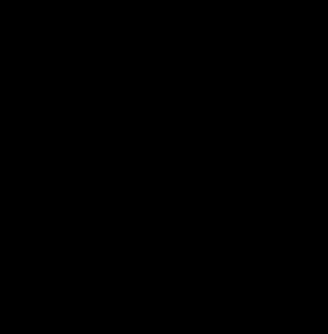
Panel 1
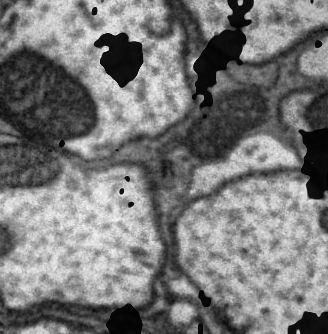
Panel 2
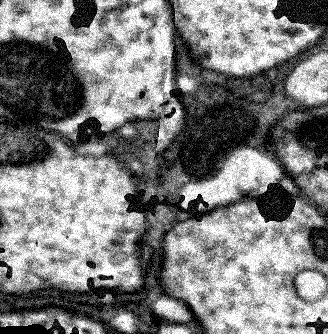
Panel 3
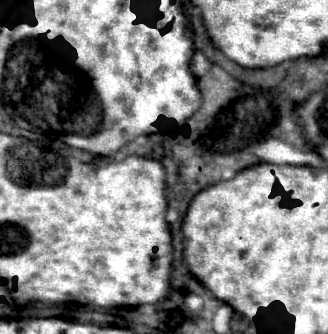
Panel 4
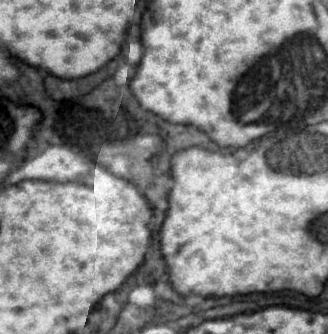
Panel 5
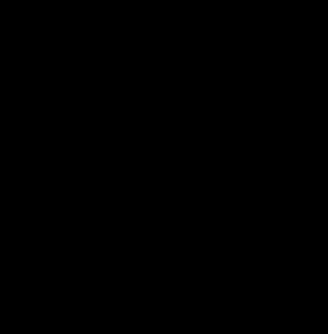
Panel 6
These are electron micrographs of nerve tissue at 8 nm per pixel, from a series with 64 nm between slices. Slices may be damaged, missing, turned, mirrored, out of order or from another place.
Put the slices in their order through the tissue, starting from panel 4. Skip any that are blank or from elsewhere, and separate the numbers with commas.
4, 5, 2, 3

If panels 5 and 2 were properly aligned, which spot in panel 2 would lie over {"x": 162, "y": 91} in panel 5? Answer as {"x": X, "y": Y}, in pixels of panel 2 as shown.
{"x": 167, "y": 103}

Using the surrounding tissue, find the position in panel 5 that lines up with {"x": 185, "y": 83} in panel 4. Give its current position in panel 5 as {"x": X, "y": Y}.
{"x": 144, "y": 71}

